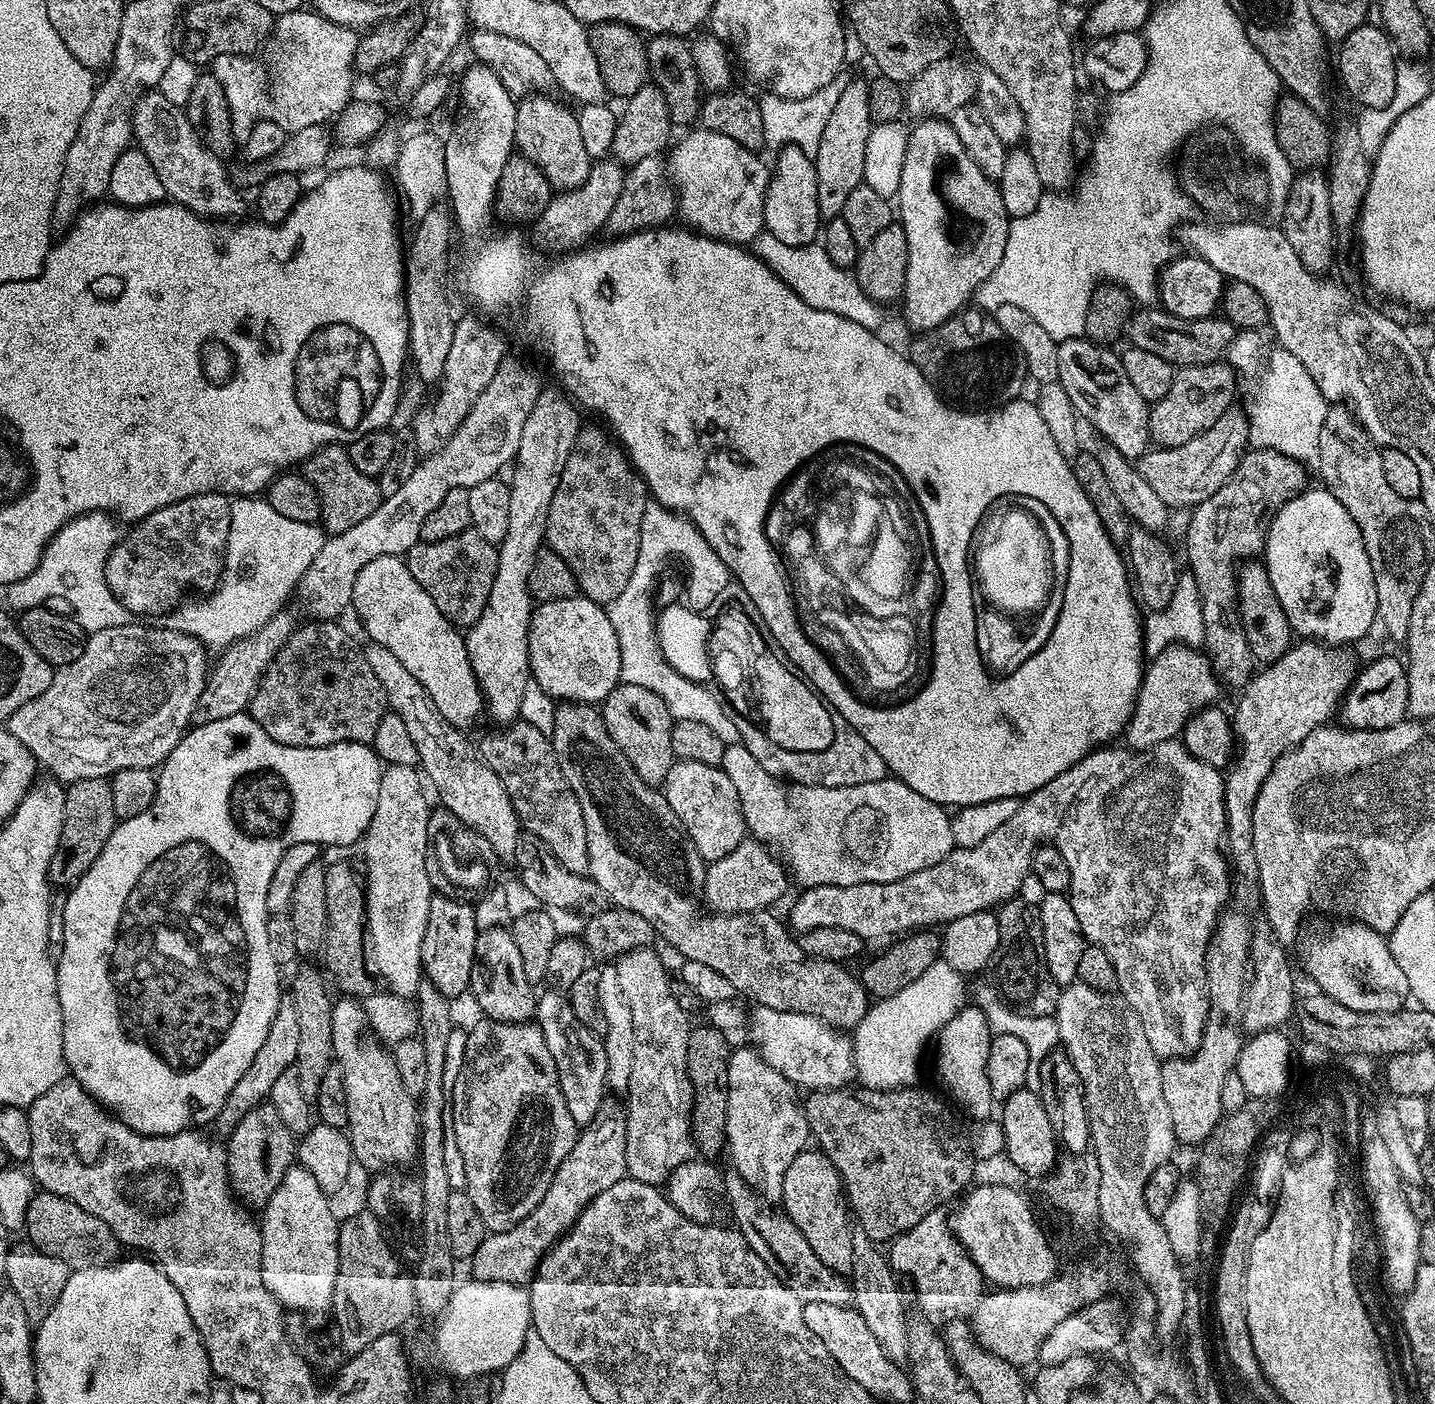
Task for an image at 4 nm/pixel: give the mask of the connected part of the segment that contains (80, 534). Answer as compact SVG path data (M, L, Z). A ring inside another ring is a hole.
M87 512L85 516L78 516L70 523L63 524L45 548L44 556L39 566L32 571L31 577L7 585L7 592L28 592L27 594L45 601L51 596L65 596L72 600L73 606L80 612L95 610L96 604L91 596L100 604L109 603L112 592L103 578L98 579L98 569L101 567L102 557L108 557L112 553L112 547L122 539L119 526L121 527L117 517L107 512Z

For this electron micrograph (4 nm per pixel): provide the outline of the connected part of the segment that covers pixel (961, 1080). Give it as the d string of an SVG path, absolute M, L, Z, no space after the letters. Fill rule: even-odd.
M965 1006L938 1033L936 1044L936 1072L944 1088L976 1120L984 1120L992 1112L994 1101L990 1082L986 1078L986 1058L990 1054L990 1020L980 1008Z

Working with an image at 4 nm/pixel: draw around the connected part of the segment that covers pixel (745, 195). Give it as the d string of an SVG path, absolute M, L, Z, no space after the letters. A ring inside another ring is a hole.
M703 126L697 129L697 132L690 133L676 149L673 147L666 156L666 172L670 177L672 187L676 190L676 199L680 202L692 200L690 224L695 231L704 236L710 236L713 240L725 240L741 246L751 245L756 237L765 231L764 195L768 193L769 165L764 165L757 153L738 146L734 138L726 138L726 134L714 134L714 130Z

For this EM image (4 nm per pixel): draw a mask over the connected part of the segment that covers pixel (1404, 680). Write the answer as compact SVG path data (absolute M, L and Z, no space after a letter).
M1380 654L1369 659L1365 668L1355 673L1338 709L1343 727L1354 730L1386 730L1408 716L1408 670L1403 659Z

